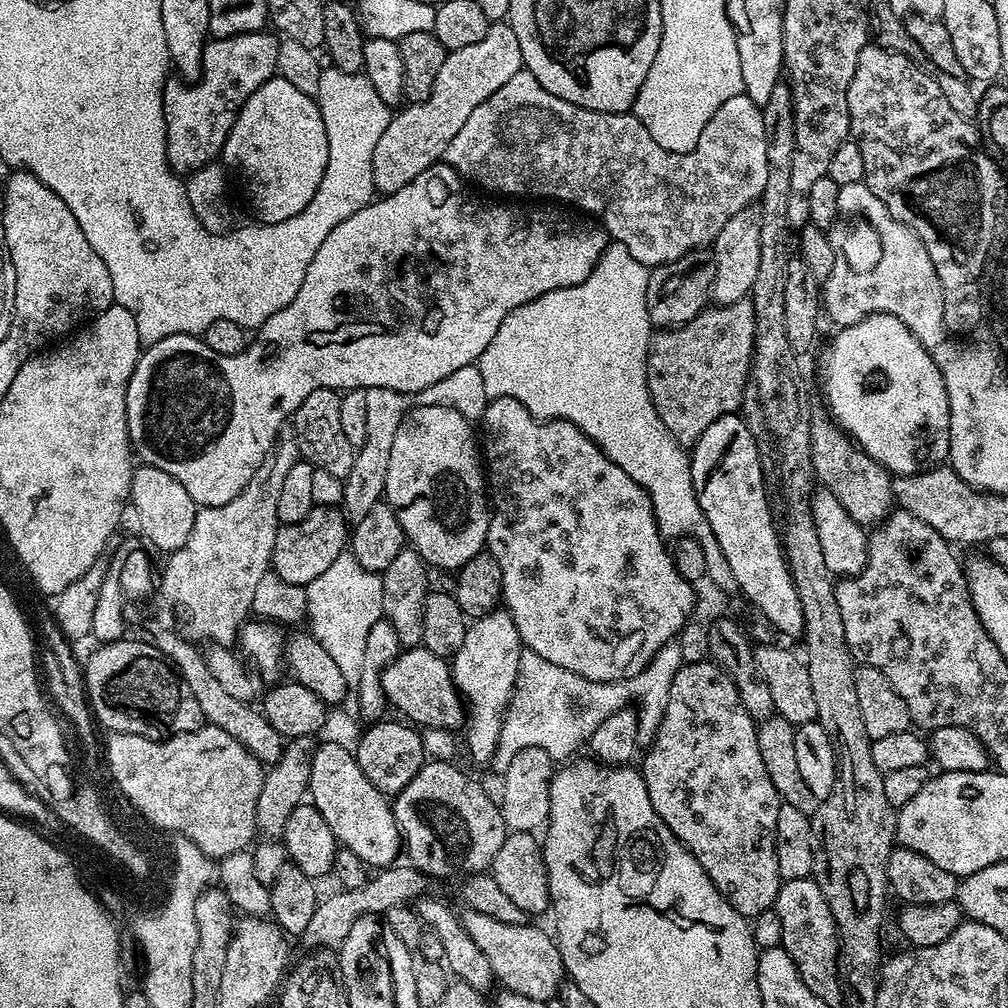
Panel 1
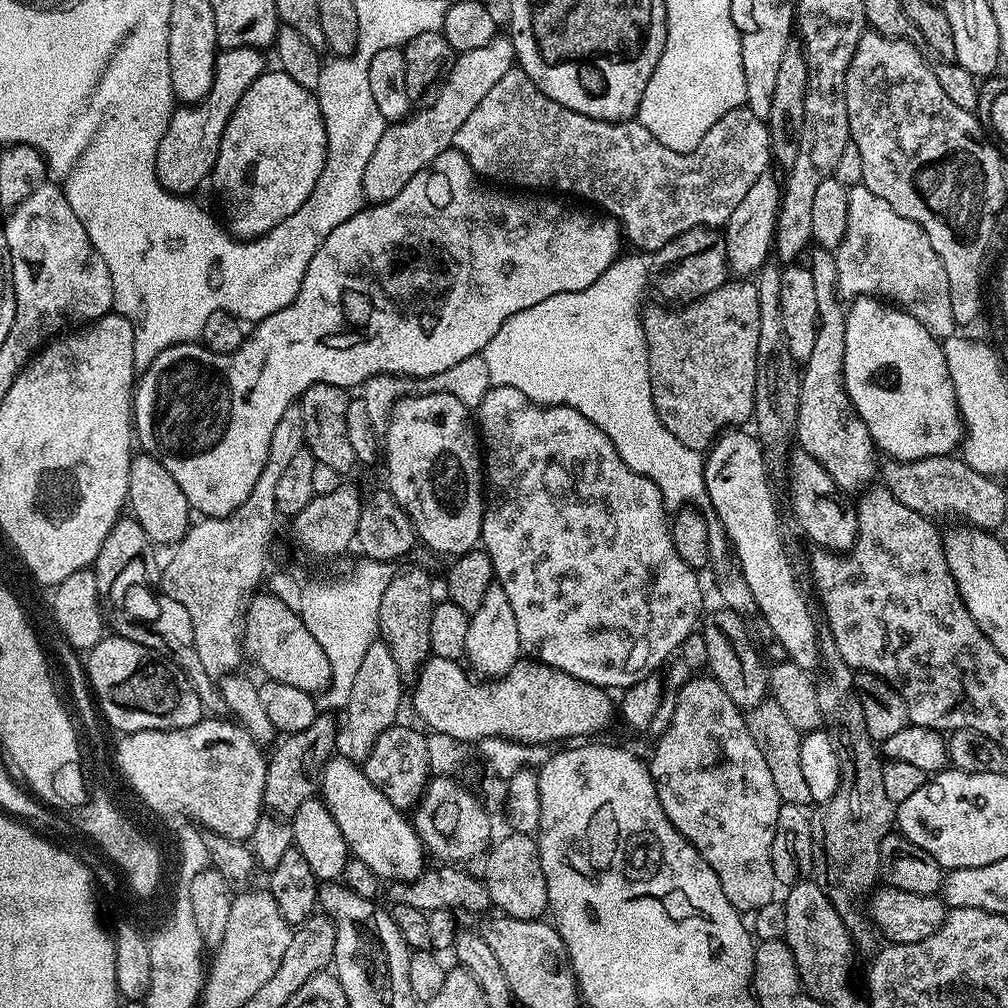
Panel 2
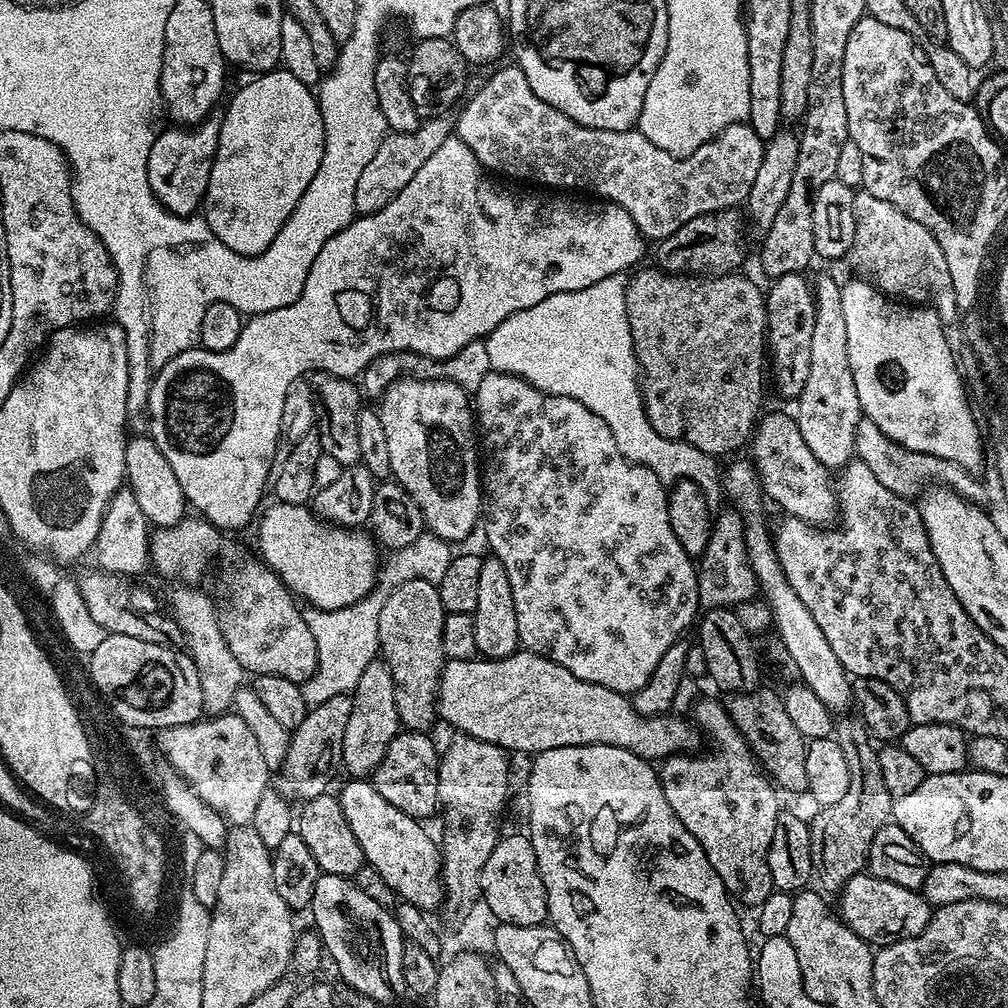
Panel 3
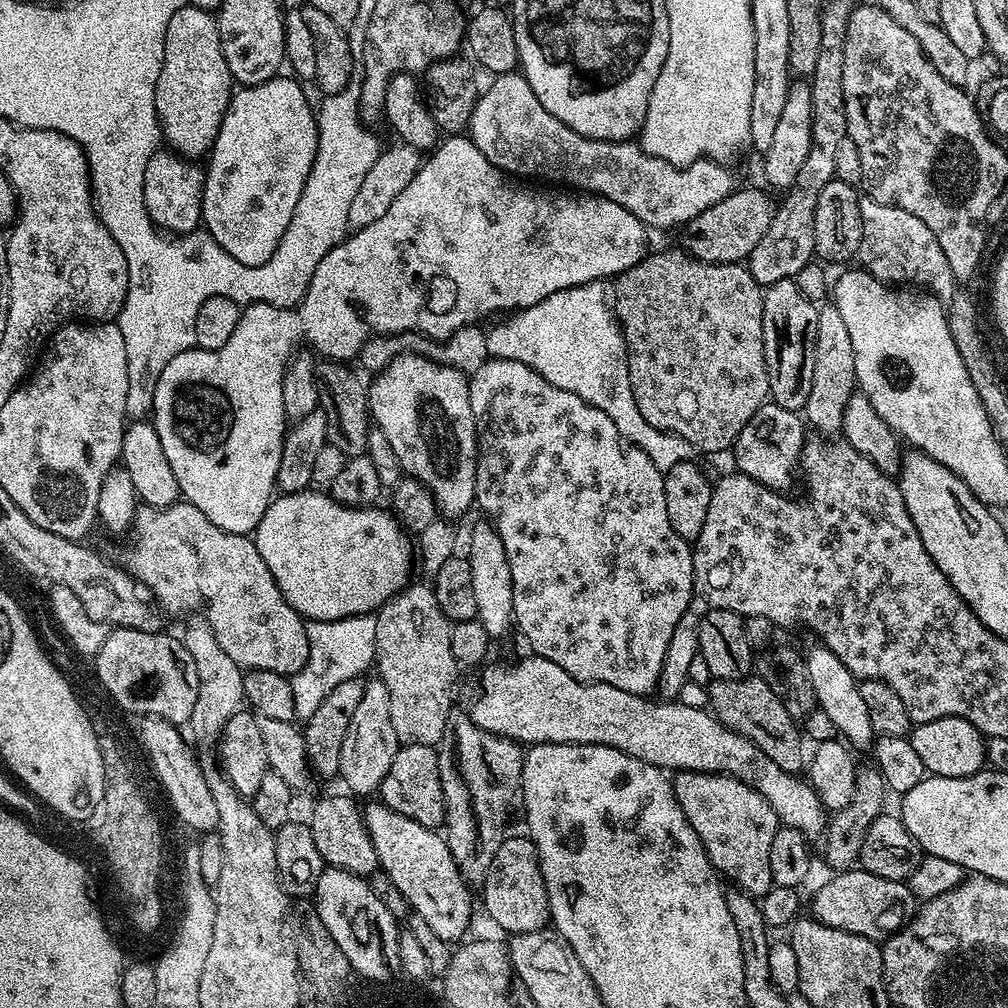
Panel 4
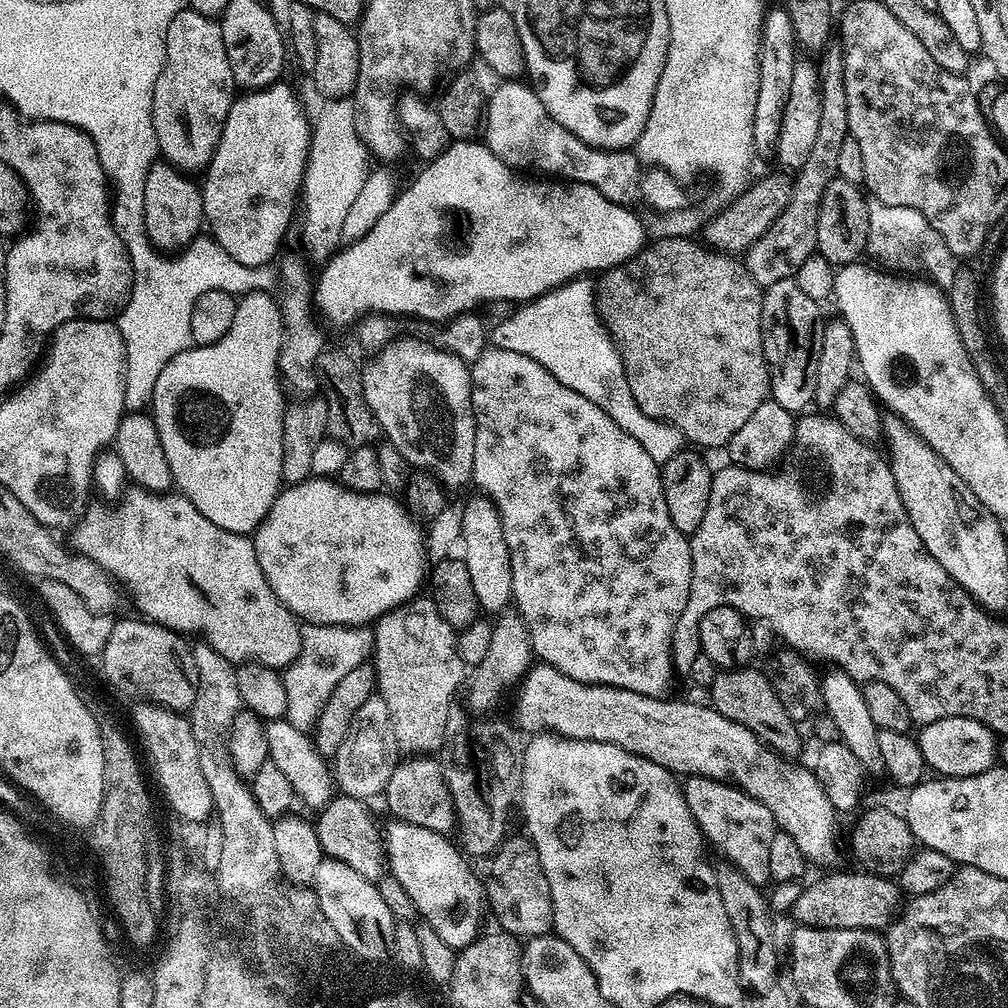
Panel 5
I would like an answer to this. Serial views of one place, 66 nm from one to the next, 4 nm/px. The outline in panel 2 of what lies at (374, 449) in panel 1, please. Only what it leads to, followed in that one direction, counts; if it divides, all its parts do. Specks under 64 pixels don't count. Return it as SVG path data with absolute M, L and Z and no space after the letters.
M478 354L464 358L457 365L432 376L402 376L393 375L391 372L371 376L360 386L358 399L366 402L366 410L370 413L370 422L374 422L376 429L384 430L388 427L392 408L399 399L404 399L407 396L424 397L426 394L450 393L454 394L460 402L469 408L476 408L479 407L482 398L485 397L491 387L492 383L486 360L482 354Z

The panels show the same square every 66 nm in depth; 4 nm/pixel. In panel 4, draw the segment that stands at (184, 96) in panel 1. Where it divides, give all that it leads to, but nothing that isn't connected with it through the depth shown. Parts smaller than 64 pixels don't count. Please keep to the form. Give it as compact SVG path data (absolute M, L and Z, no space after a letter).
M157 150L146 162L144 201L152 223L168 234L194 232L202 224L202 198L204 197L205 169L199 163L181 158L168 150Z

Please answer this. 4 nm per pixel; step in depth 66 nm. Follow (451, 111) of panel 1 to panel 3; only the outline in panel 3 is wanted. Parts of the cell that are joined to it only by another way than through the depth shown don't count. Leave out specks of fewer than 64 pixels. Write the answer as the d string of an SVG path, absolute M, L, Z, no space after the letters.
M436 114L425 119L413 132L392 132L385 136L382 146L374 150L374 158L370 158L369 164L363 168L358 187L354 190L354 206L359 215L369 216L382 210L400 193L402 186L406 186L406 182L410 182L410 178L422 170L422 162L428 161L434 150L438 150L438 146L453 135L453 121L444 116L447 115Z

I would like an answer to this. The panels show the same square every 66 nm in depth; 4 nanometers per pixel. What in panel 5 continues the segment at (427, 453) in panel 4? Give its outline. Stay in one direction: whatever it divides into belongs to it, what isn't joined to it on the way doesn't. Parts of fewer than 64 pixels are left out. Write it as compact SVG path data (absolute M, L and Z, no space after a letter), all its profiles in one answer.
M393 338L384 344L382 349L371 357L369 364L363 365L360 377L362 378L362 390L366 394L366 406L370 406L370 410L374 414L377 424L380 426L381 433L386 437L387 443L396 447L402 454L402 458L408 461L413 469L424 468L429 473L435 475L441 484L449 489L460 488L466 485L472 478L472 467L474 466L474 434L476 433L476 419L472 413L472 374L469 365L448 351L443 346L435 346L427 344L424 340L400 340L401 338Z

